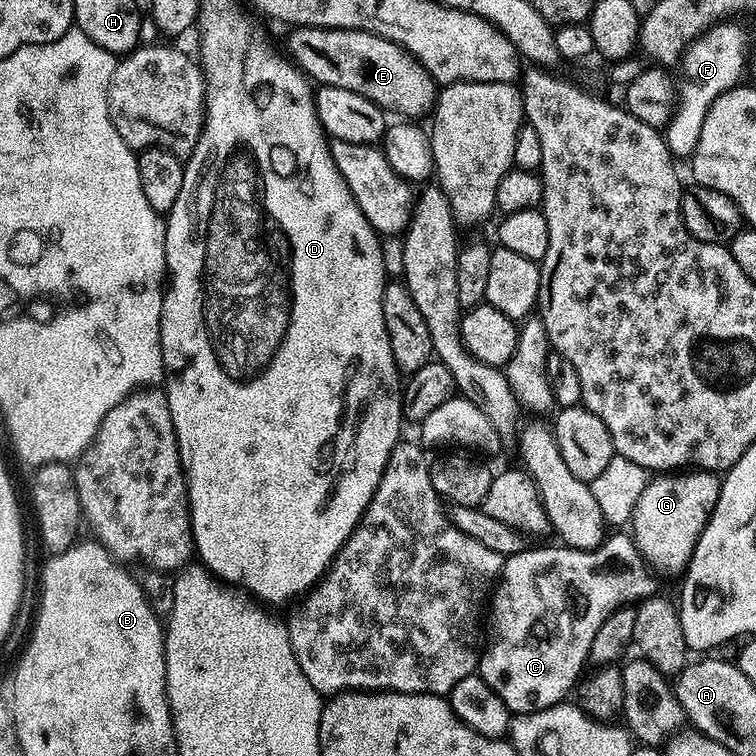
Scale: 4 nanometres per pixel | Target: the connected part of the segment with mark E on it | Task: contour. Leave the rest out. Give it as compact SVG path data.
M296 26L289 32L292 32L288 36L291 63L309 81L325 88L354 90L354 94L370 98L370 102L389 113L401 112L404 118L427 117L435 109L436 81L405 48L394 42L366 30Z

